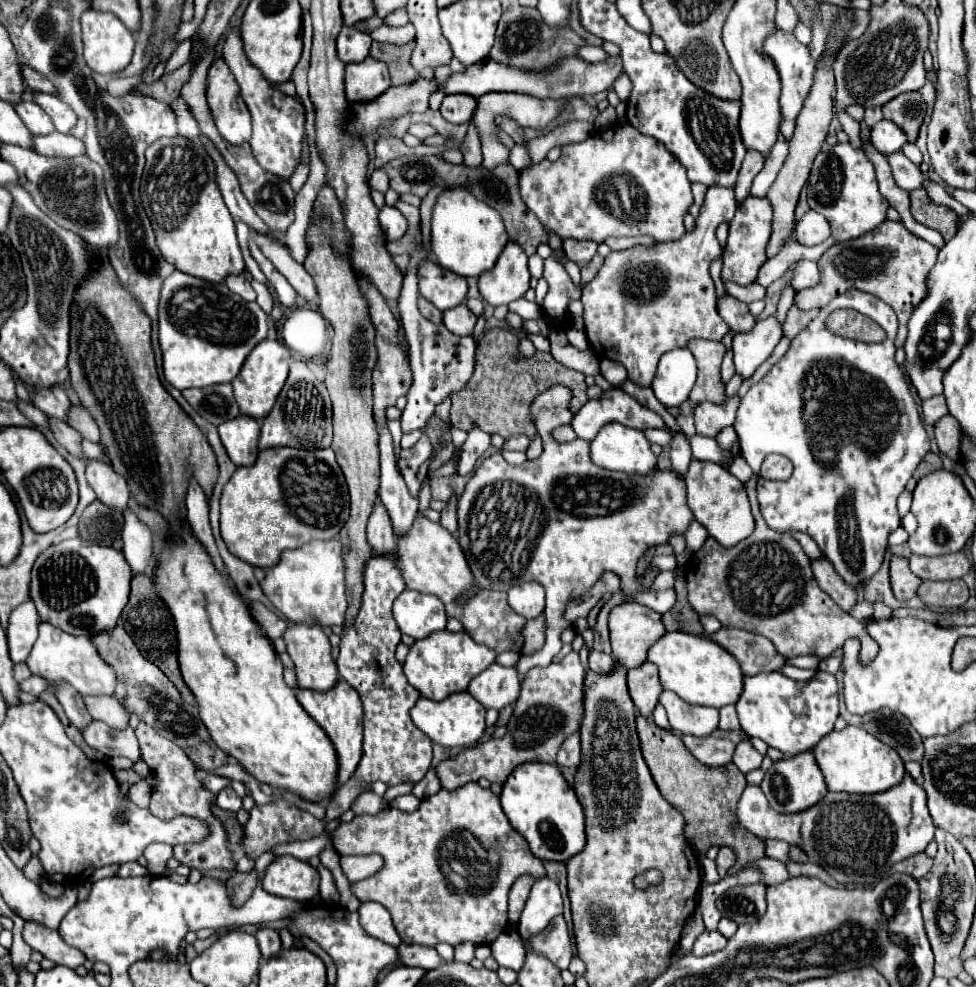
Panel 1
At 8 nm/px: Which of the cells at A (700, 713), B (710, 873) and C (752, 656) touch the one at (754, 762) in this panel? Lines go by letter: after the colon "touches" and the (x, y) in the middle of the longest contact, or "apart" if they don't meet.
A: apart
B: apart
C: apart

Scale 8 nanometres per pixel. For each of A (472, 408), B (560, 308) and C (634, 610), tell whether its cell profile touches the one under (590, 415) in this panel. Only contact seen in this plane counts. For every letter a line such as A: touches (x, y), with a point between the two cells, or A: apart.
A: touches (580, 407)
B: apart
C: apart

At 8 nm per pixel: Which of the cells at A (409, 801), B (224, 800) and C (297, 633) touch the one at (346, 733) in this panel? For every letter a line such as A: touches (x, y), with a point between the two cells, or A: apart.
A: apart
B: apart
C: touches (318, 691)

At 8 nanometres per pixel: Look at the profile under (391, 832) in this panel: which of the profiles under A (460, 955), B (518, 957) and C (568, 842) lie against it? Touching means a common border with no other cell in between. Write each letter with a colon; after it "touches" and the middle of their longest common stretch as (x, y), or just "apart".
A: touches (466, 941)
B: touches (499, 935)
C: touches (517, 831)

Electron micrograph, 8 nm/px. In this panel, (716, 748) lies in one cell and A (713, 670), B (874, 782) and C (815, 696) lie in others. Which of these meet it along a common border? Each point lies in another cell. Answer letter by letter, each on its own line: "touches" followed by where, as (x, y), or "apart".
A: apart
B: apart
C: touches (745, 732)

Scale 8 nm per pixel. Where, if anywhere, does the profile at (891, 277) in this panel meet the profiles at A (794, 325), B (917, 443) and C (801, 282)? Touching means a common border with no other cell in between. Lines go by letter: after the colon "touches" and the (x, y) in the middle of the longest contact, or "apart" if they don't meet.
A: touches (805, 310)
B: touches (879, 299)
C: touches (819, 279)

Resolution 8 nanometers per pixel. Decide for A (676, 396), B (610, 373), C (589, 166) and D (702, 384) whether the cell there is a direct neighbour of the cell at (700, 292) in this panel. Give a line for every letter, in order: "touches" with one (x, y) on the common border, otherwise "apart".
A: touches (659, 360)
B: touches (619, 363)
C: touches (672, 240)
D: touches (703, 339)

